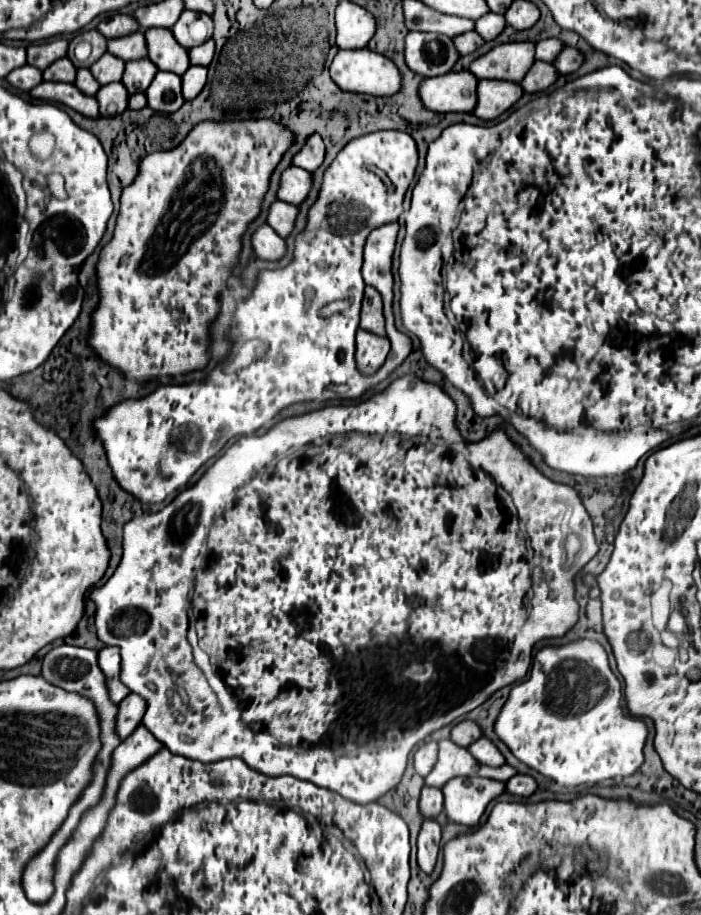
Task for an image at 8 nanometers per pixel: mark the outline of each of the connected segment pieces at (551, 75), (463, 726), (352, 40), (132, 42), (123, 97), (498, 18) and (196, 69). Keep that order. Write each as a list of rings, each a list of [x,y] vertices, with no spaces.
[[[536,61],[530,67],[530,71],[526,73],[526,77],[520,81],[520,87],[526,93],[538,93],[538,91],[544,91],[546,87],[550,87],[556,81],[556,77],[558,77],[558,73],[552,63]]]
[[[460,721],[458,725],[452,727],[452,733],[450,733],[450,739],[460,747],[468,747],[480,737],[482,737],[482,731],[474,721]]]
[[[340,1],[336,7],[336,45],[340,49],[366,47],[376,31],[374,17],[352,1]]]
[[[136,31],[128,37],[116,37],[108,41],[108,53],[120,57],[122,61],[132,61],[132,59],[142,59],[146,57],[146,41],[144,33]]]
[[[108,83],[100,87],[100,91],[96,93],[96,99],[100,103],[102,117],[118,115],[128,107],[128,91],[122,83]]]
[[[486,13],[486,15],[482,15],[478,21],[474,21],[476,23],[476,31],[478,31],[478,35],[484,39],[484,41],[490,41],[490,39],[494,39],[502,29],[504,29],[504,25],[506,25],[506,19],[502,17],[502,15],[496,15],[496,13]]]
[[[194,65],[190,67],[184,75],[182,75],[182,93],[184,93],[184,99],[194,99],[198,97],[198,93],[202,91],[206,83],[206,67],[200,67],[200,65]]]

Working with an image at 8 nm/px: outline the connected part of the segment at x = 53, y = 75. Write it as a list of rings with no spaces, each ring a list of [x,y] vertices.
[[[68,57],[58,59],[52,63],[48,69],[44,69],[44,81],[70,81],[74,83],[76,79],[76,67]]]

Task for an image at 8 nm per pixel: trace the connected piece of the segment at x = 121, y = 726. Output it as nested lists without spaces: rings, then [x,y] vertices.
[[[130,693],[120,705],[118,705],[118,715],[116,715],[116,735],[120,739],[126,739],[134,733],[134,729],[140,725],[142,717],[146,713],[146,701],[136,695]]]

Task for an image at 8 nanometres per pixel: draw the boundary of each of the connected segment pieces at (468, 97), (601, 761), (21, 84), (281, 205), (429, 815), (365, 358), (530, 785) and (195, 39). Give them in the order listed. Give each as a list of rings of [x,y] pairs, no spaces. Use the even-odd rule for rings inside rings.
[[[450,71],[440,77],[424,79],[420,83],[418,95],[422,105],[434,113],[470,113],[476,105],[476,83],[478,79],[470,71]]]
[[[576,639],[566,645],[546,645],[538,651],[530,679],[512,687],[506,703],[502,705],[494,733],[512,751],[516,759],[544,777],[560,783],[562,787],[588,789],[598,781],[624,779],[634,775],[644,763],[644,745],[648,727],[640,719],[632,719],[622,711],[622,685],[608,667],[604,647],[594,639]]]
[[[24,65],[14,69],[8,77],[8,83],[20,91],[30,91],[32,87],[36,87],[42,81],[42,71],[32,67],[32,65]]]
[[[276,199],[276,201],[270,205],[270,209],[268,209],[268,225],[270,225],[280,237],[288,237],[288,233],[290,233],[292,227],[294,227],[296,215],[298,215],[298,207],[296,207],[296,205],[290,205],[290,203],[284,203],[284,201]]]
[[[422,787],[420,797],[420,813],[424,819],[436,819],[444,809],[444,795],[440,789],[434,787]]]
[[[368,331],[356,333],[356,365],[362,375],[374,375],[386,361],[390,341]]]
[[[514,775],[506,781],[506,791],[518,797],[530,797],[536,791],[536,781],[530,775]]]
[[[182,11],[180,19],[172,27],[172,33],[182,47],[190,49],[208,41],[212,37],[212,29],[214,25],[208,15],[196,11]]]

